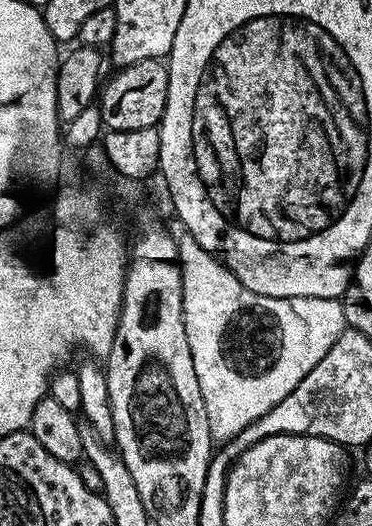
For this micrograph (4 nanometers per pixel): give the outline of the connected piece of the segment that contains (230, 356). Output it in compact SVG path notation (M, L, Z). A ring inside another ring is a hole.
M184 228L177 231L174 243L178 249L177 263L182 267L184 332L188 332L188 348L192 352L192 364L196 368L196 376L200 380L200 392L204 396L204 408L208 412L210 436L215 443L225 444L235 438L248 424L252 424L252 420L260 420L260 416L264 416L264 412L268 412L273 406L280 404L280 400L284 400L284 396L288 396L292 392L292 388L296 388L296 384L300 384L300 380L304 380L304 376L308 376L308 372L312 372L312 368L316 368L316 364L320 364L320 360L324 360L328 348L332 348L332 344L336 344L338 337L348 329L344 308L337 298L305 298L304 296L277 298L276 296L264 296L260 292L252 292L252 288L244 288L244 284L240 284L240 280L227 268L225 261L219 255L209 254Z

